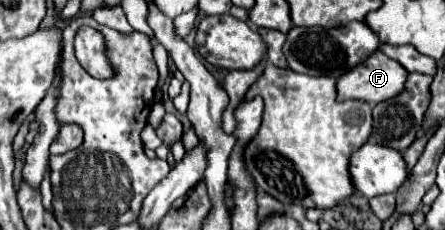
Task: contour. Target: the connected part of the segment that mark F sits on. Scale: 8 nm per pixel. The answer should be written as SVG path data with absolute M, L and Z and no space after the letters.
M374 51L366 61L344 73L338 83L338 101L358 99L370 105L386 101L404 89L406 69L398 61L386 57L382 51Z

